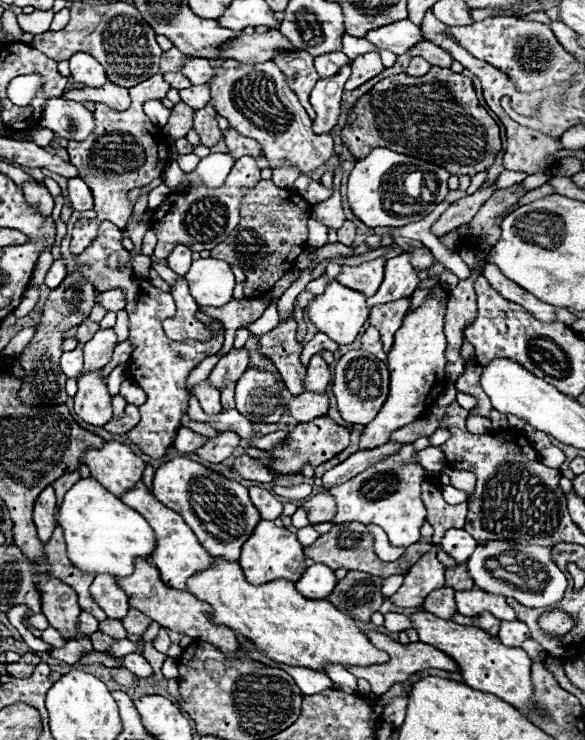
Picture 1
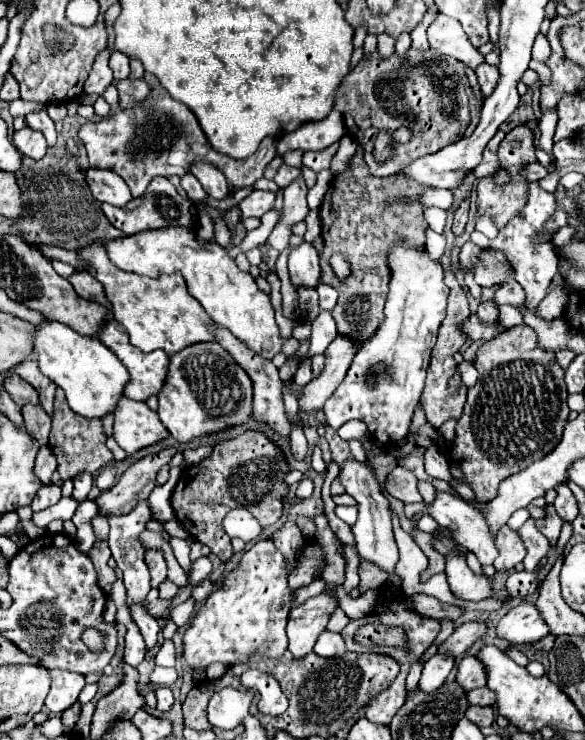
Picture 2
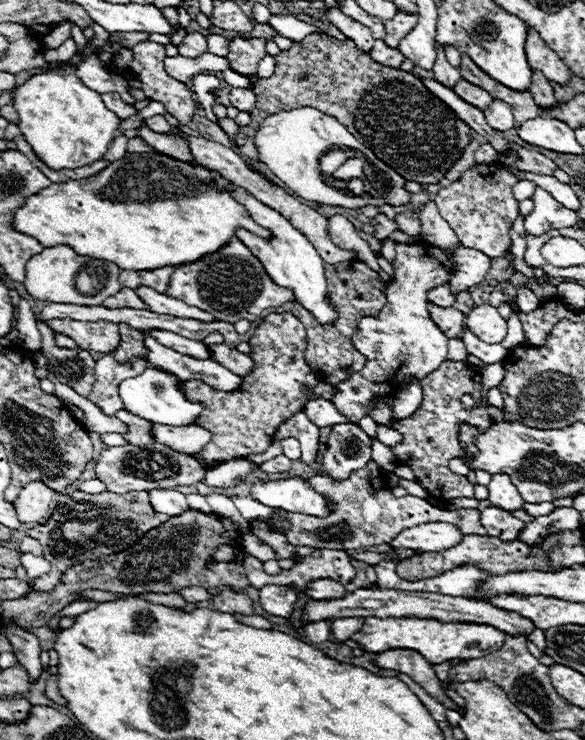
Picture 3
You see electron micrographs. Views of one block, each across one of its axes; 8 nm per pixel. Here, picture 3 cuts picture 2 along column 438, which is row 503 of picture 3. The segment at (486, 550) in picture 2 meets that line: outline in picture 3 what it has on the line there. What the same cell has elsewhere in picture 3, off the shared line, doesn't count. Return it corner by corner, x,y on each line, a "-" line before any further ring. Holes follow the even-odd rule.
494,474
492,482
488,484
488,492
490,492
488,500
508,512
522,510
522,506
524,506
524,500
518,494
518,490
514,488
514,484
510,482
508,474

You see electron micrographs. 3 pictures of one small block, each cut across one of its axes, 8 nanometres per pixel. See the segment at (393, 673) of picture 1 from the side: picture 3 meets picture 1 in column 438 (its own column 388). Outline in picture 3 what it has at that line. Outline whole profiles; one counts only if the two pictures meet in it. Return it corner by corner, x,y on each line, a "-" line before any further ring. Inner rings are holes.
392,650
392,652
382,652
376,654
374,664
386,670
396,670
402,674
408,674
416,684
420,684
432,698
436,698
438,702
442,702
446,708
450,710
460,710
460,706
456,706
442,688
442,682
436,678
436,672
432,668
430,662
426,662
418,652
414,650

